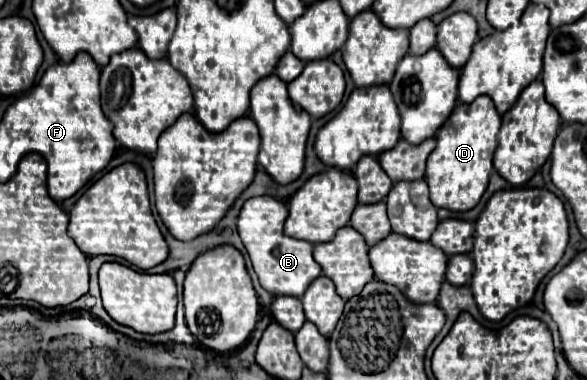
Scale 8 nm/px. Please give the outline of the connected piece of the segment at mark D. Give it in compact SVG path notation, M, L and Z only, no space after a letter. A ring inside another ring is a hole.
M480 95L470 105L460 103L454 107L452 115L440 127L436 135L436 149L428 157L426 183L430 187L430 201L436 207L450 211L468 211L478 205L482 193L488 187L488 177L492 171L492 155L498 147L500 115L494 109L490 97Z

